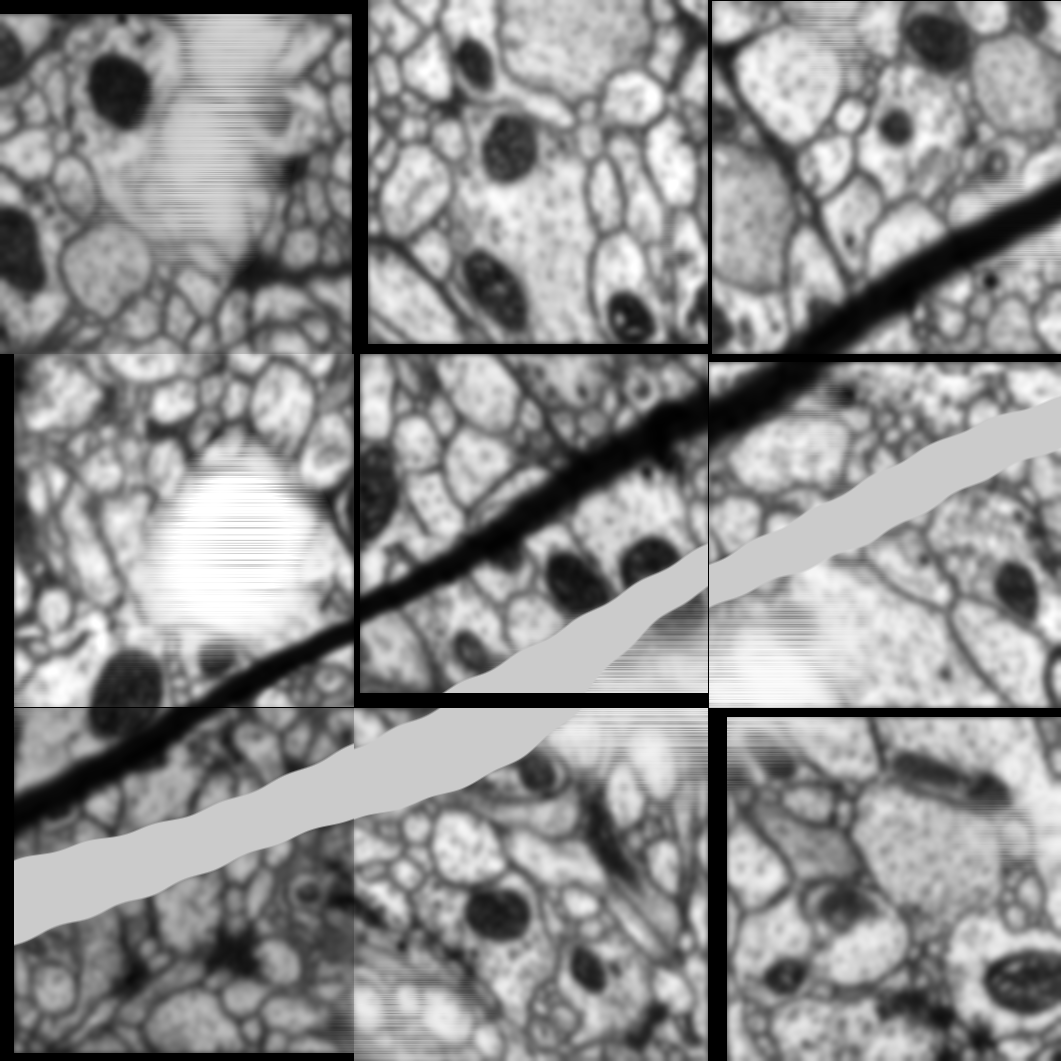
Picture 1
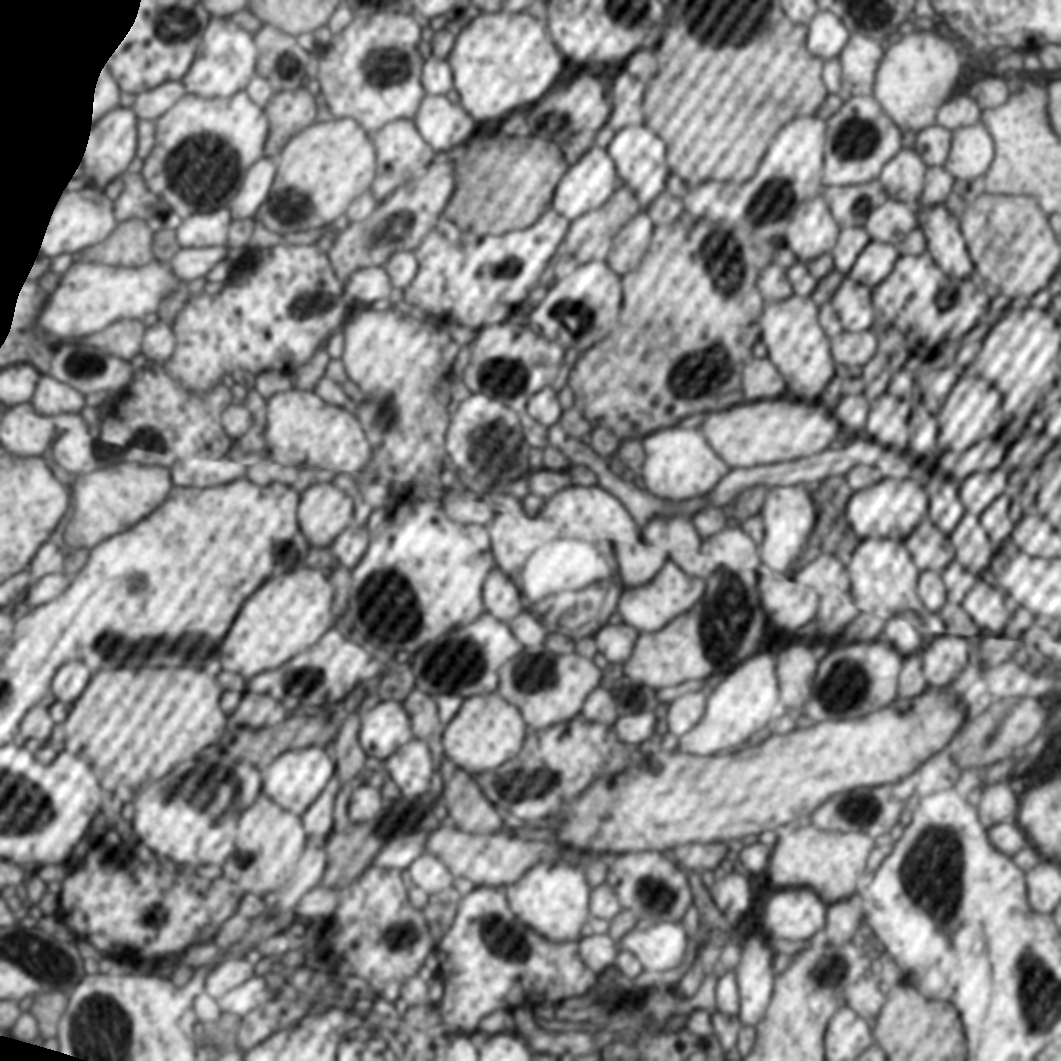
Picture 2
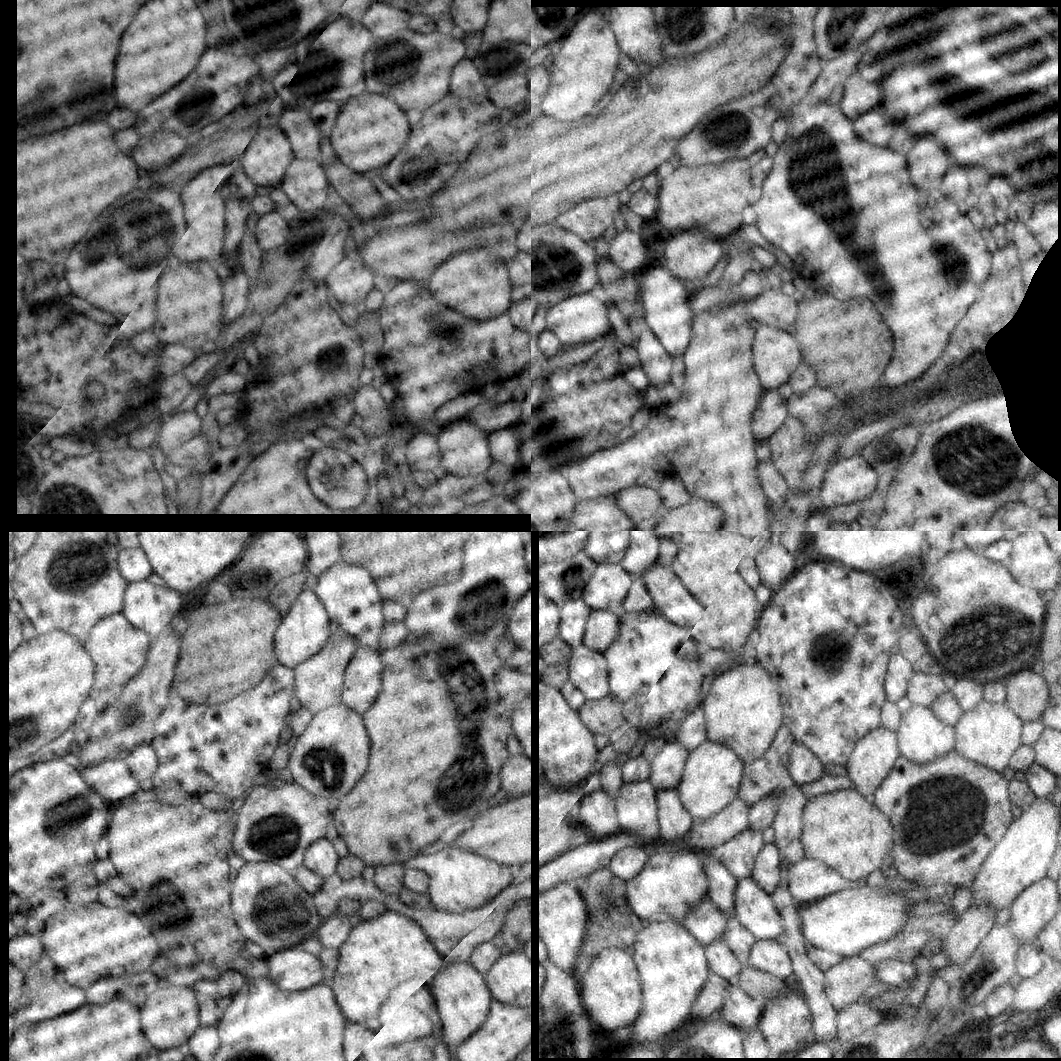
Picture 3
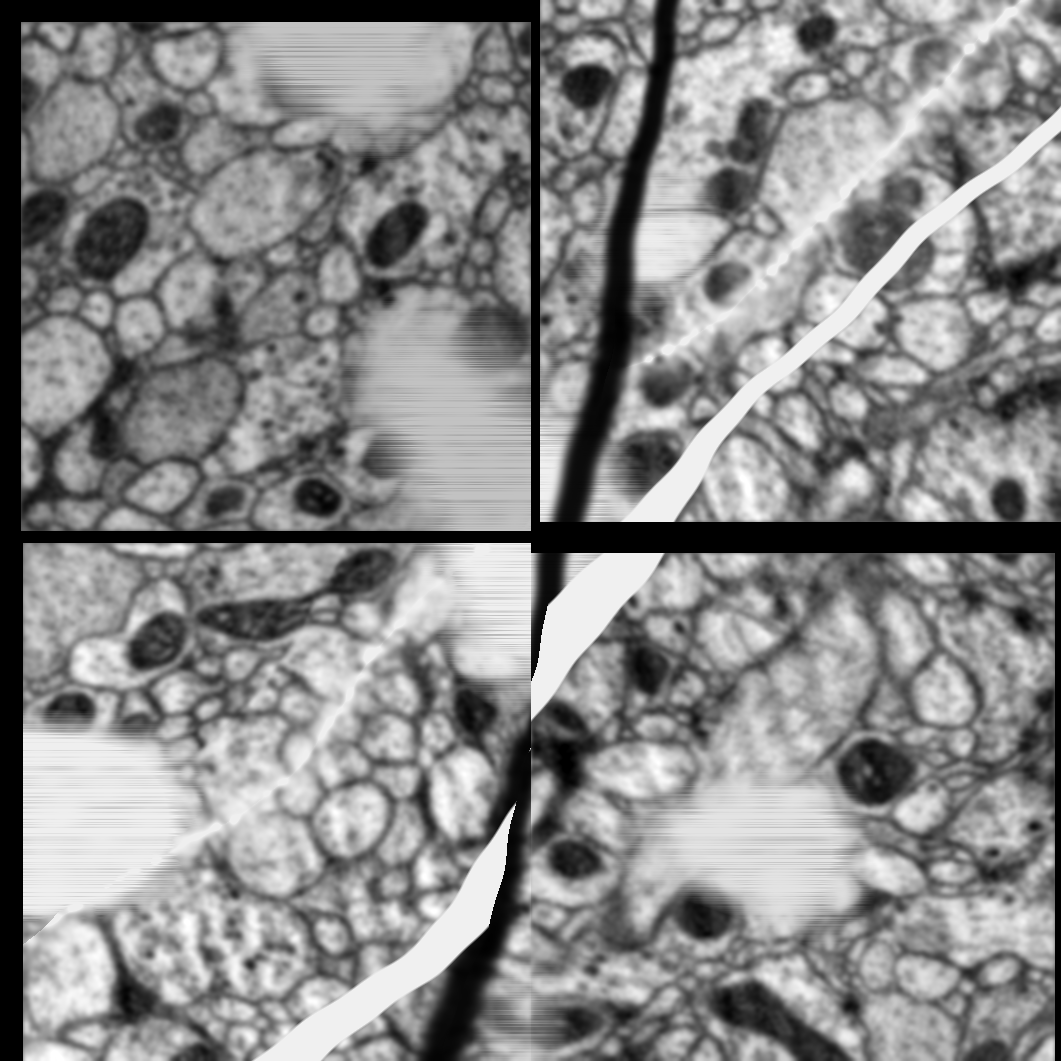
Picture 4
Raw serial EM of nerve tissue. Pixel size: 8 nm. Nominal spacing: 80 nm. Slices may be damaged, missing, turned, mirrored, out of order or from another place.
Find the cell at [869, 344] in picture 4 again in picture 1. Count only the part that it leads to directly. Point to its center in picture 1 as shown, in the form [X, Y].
[754, 870]

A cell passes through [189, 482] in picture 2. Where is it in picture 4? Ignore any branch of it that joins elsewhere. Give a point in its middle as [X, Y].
[585, 203]

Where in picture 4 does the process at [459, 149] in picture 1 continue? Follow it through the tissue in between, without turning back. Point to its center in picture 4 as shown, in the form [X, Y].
[240, 664]

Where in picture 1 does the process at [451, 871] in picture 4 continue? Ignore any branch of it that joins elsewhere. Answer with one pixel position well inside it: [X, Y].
[206, 295]

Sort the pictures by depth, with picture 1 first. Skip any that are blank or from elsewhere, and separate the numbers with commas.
1, 2, 3, 4

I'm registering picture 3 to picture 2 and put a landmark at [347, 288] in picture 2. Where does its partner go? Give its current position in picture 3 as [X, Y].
[99, 789]

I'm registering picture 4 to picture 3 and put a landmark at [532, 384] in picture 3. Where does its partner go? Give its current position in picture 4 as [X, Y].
[1002, 770]

